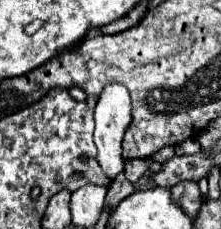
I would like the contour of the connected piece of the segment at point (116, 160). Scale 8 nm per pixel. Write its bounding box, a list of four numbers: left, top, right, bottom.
[93,83,131,179]

